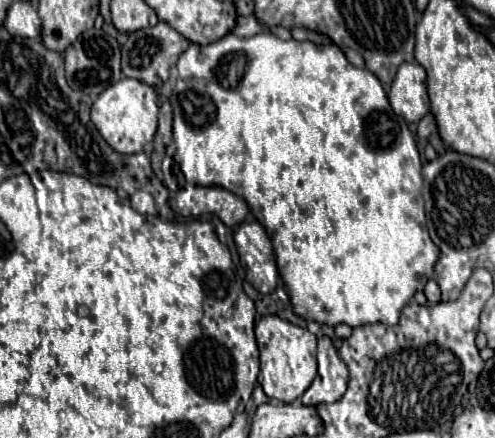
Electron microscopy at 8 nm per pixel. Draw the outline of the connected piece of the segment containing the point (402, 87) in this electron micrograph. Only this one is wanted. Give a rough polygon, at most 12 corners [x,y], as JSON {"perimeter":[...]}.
{"perimeter":[[402,63],[390,87],[394,113],[418,123],[430,113],[426,71]]}

